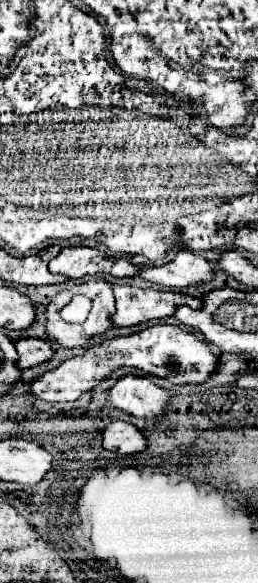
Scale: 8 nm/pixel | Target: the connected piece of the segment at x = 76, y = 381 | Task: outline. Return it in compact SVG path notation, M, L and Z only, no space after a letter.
M158 324L142 332L136 332L132 336L118 336L112 340L104 340L102 344L88 348L82 356L66 360L58 370L46 372L40 380L34 380L30 388L36 398L46 402L74 402L84 392L92 390L98 382L110 378L110 374L122 366L140 368L144 374L160 376L160 378L174 374L174 384L178 386L178 384L208 382L208 378L218 370L218 364L220 364L218 356L206 346L204 340L200 340L192 332L180 326Z

